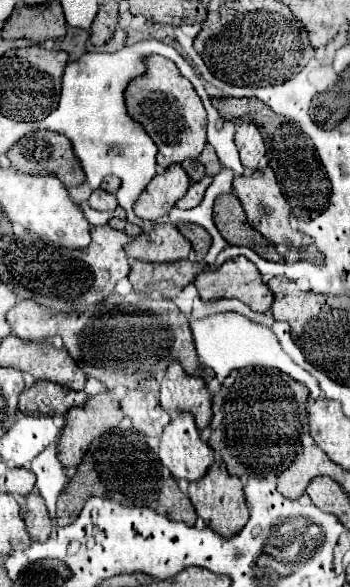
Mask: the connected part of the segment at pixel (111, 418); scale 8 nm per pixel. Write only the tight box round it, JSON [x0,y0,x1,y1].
[59,392,123,468]

